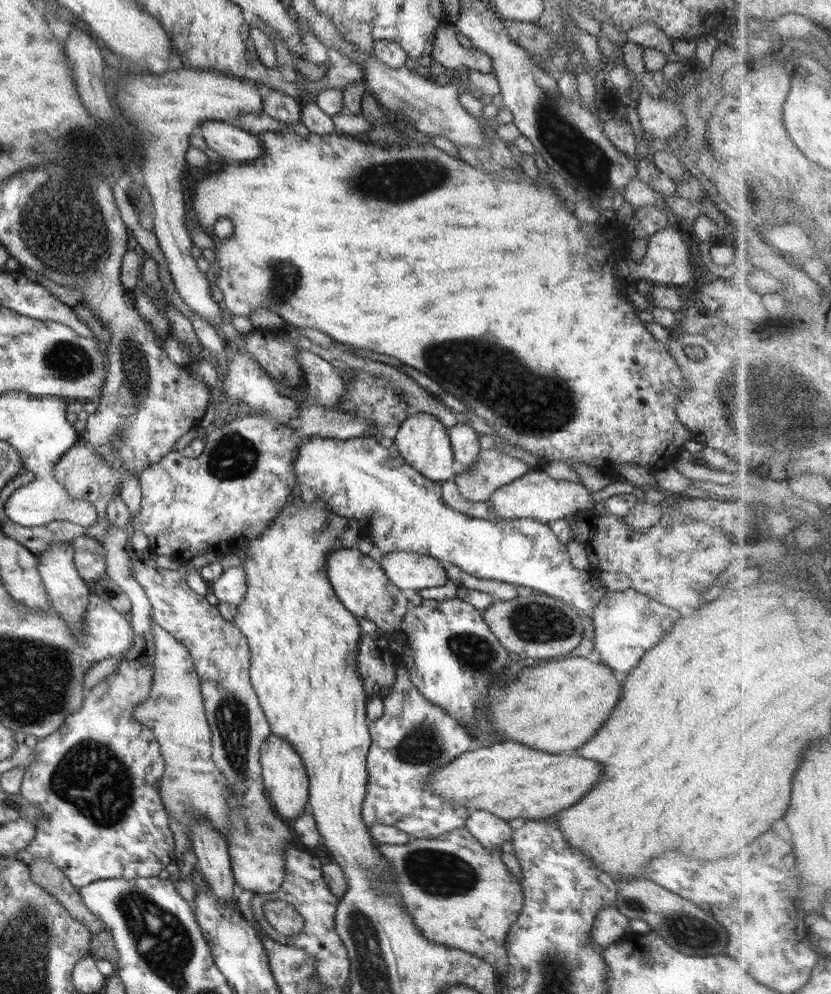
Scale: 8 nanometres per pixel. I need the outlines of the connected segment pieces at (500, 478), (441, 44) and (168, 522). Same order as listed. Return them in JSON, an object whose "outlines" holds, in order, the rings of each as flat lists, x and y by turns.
{"outlines":[[[498,449,480,450,478,460,474,462,472,468,468,468,466,472,459,472,454,478,456,486,460,490,460,494,468,500,468,502,487,502,491,494,501,486,511,483,512,481,524,476,533,468,526,462,508,455,506,451,498,451]],[[440,24,434,38,434,50,430,52,434,63,437,63,441,70,451,73,465,68,492,74,493,61,489,54,474,46,465,48,460,45,456,33,454,24]],[[309,401,302,402,302,405,300,405,300,407,298,407,298,411,296,411,296,417,292,417,292,419,290,419,290,421,286,421,286,423,278,423,278,421,274,421,270,415,266,417,266,415,262,414,256,414,253,416,248,415,238,419,232,418,230,422,224,424,221,428,215,429,207,437,204,437,205,449,202,451,200,456,190,458,184,456,181,451,172,449,172,451,166,454,166,457,162,457,158,463,150,465,150,467,144,469,144,471,140,473,140,509,132,515,130,530,140,531,148,537,149,545,147,549,154,555,171,556,179,563,188,562,194,558,194,556,206,554,207,552,214,552,214,554,219,556,234,553,238,548,242,547,245,542,259,538,266,530,268,530,268,526,274,522,274,518,282,512,282,508,286,506,295,490,297,490,298,482,293,462,296,460,296,450,298,450,298,446,302,444,302,440,312,438,312,436,346,440,349,438,366,436,366,433,368,433,370,429,372,428,370,428,368,418,360,418,360,416,350,414,349,411,342,412,342,410,333,410,332,408,316,405]]]}

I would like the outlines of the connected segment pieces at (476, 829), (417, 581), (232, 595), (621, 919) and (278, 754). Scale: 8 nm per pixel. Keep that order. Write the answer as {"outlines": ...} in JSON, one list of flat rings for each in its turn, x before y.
{"outlines":[[[486,810,471,812,466,819,465,827,492,853,502,854,503,844,510,841,513,835,510,824]],[[394,551,378,559,386,576,400,590,444,586,447,572,437,558,415,552]],[[242,565,223,568,222,576,210,582,210,591,218,597,218,602,238,606,246,594,246,573]],[[606,905,596,915,590,939,604,948,630,935,630,919,623,915,615,905]],[[271,734,270,739,262,744,260,765,267,798,270,798,269,804,275,814,284,821,296,820,304,815,309,807,309,776,294,748,286,740]]]}

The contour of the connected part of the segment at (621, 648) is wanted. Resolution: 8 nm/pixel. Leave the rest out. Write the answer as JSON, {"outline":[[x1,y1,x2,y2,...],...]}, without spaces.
{"outline":[[632,588,620,592,607,590,604,598,592,608,588,616,588,619,593,620,595,628,593,656,624,676,638,666,642,655,658,644,680,617,678,610,660,604]]}

